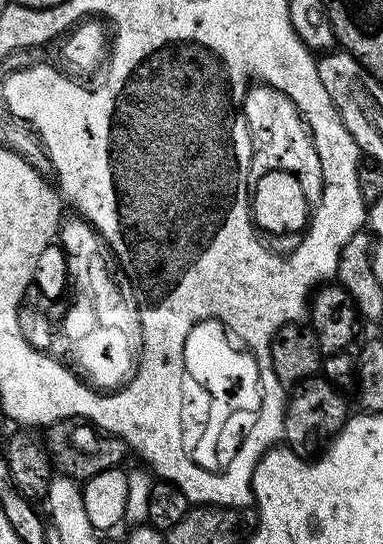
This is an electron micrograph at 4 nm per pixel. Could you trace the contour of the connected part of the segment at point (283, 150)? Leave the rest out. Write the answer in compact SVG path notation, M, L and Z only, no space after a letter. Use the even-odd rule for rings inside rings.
M260 88L248 98L246 122L252 126L256 150L248 154L246 170L264 170L264 166L286 166L300 170L294 176L304 198L322 198L326 192L323 155L316 147L316 122L304 114L300 103L284 88ZM266 146L266 150L264 150Z

